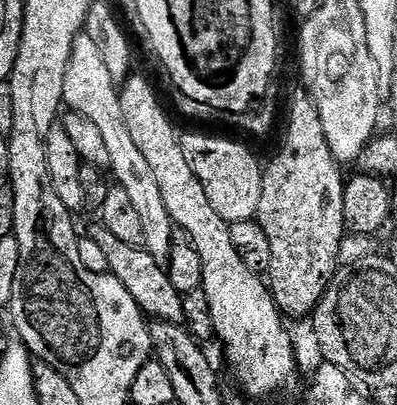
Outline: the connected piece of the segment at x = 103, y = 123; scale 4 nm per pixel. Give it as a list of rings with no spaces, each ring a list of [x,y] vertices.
[[[73,57],[72,71],[67,75],[65,83],[62,85],[62,95],[67,105],[71,104],[78,112],[83,112],[85,119],[90,121],[97,128],[103,138],[104,146],[110,155],[109,171],[114,171],[117,183],[122,185],[128,192],[131,199],[131,206],[134,212],[139,215],[140,226],[143,230],[142,244],[145,251],[149,252],[151,259],[157,262],[166,262],[170,259],[170,246],[172,237],[170,234],[176,230],[174,222],[170,219],[169,212],[165,210],[165,204],[161,200],[161,192],[153,179],[145,180],[140,173],[134,169],[134,158],[136,151],[133,141],[129,135],[118,129],[118,118],[120,119],[120,108],[117,103],[106,104],[106,96],[100,94],[95,89],[95,71],[83,63],[83,59]]]

